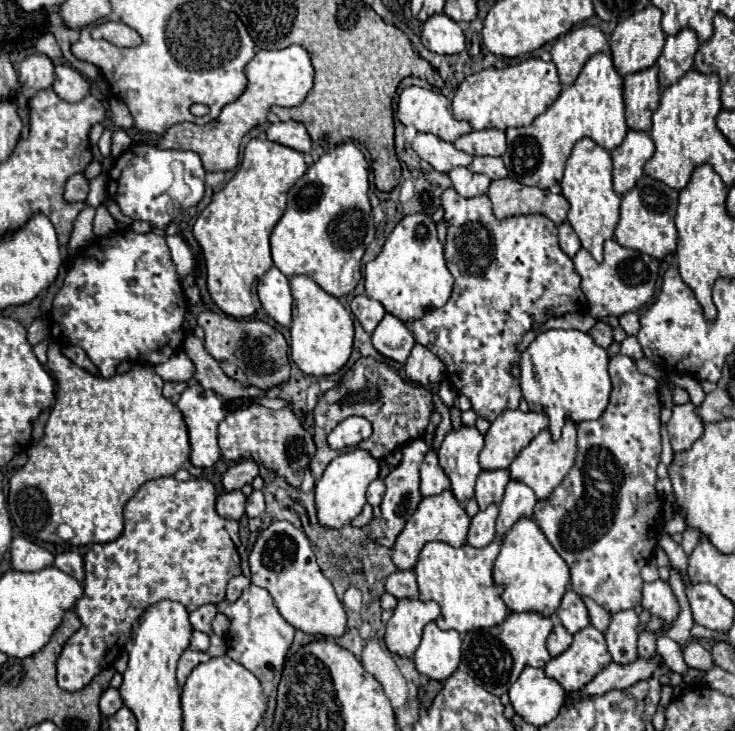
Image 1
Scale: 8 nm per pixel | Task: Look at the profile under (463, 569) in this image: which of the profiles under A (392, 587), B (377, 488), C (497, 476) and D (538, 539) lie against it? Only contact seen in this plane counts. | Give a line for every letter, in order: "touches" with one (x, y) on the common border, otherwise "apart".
A: touches (416, 582)
B: apart
C: apart
D: touches (496, 582)

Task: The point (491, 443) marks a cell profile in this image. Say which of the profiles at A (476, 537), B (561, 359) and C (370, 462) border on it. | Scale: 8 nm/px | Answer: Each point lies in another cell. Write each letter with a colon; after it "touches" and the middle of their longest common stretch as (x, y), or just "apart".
A: apart
B: touches (542, 412)
C: apart

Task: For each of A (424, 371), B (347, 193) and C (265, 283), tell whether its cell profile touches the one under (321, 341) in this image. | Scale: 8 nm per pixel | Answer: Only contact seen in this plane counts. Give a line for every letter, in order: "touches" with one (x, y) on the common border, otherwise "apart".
A: apart
B: touches (317, 284)
C: touches (292, 301)

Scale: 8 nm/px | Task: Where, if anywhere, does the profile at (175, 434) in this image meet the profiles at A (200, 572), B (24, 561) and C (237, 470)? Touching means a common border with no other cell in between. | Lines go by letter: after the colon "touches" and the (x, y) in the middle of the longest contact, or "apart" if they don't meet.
A: touches (125, 505)
B: touches (27, 537)
C: apart

